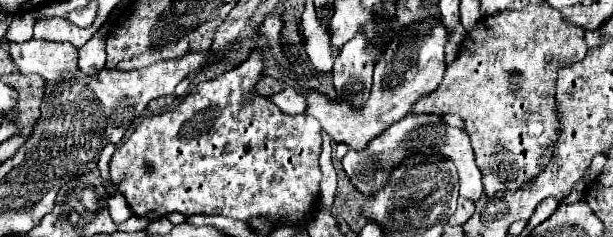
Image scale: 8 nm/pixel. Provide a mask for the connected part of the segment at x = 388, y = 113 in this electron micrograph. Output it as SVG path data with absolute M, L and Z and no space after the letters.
M433 22L433 26L417 26L417 34L407 34L413 30L405 30L405 34L395 34L385 48L381 60L375 66L375 80L377 86L371 90L371 98L365 102L365 106L355 108L349 106L349 101L337 99L331 100L325 94L317 90L303 90L303 96L307 100L305 114L315 116L323 130L335 140L345 142L349 148L363 150L363 146L379 136L387 126L401 120L411 112L413 104L435 90L445 74L445 44L451 36L447 26L441 22Z

